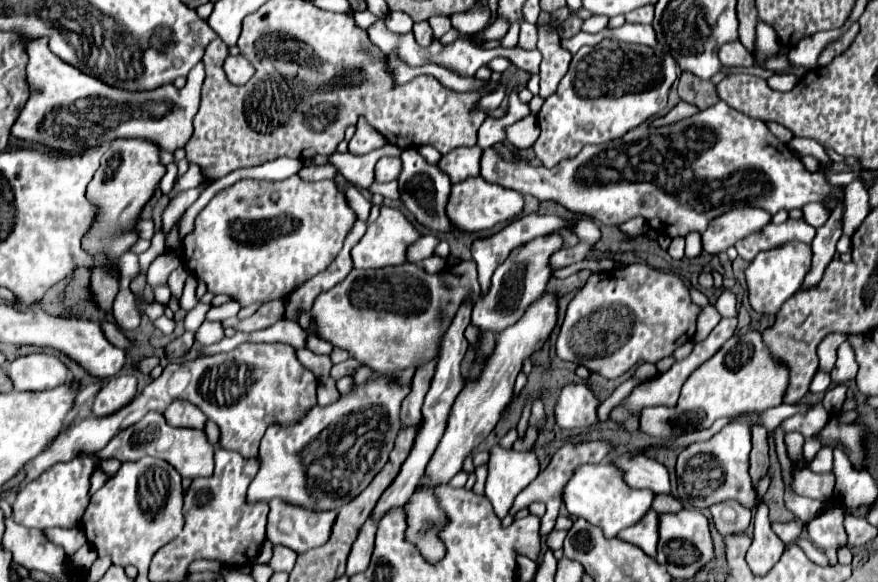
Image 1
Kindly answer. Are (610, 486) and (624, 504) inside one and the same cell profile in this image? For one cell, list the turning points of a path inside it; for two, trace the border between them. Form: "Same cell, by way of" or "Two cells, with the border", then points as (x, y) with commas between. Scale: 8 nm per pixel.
Same cell, by way of (611, 499)

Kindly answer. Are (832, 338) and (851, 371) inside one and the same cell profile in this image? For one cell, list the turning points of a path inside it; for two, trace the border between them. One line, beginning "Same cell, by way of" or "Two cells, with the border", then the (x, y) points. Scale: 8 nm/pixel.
Two cells, with the border (830, 373), (832, 371), (832, 366), (834, 366), (834, 364), (836, 363), (838, 348), (847, 340)

